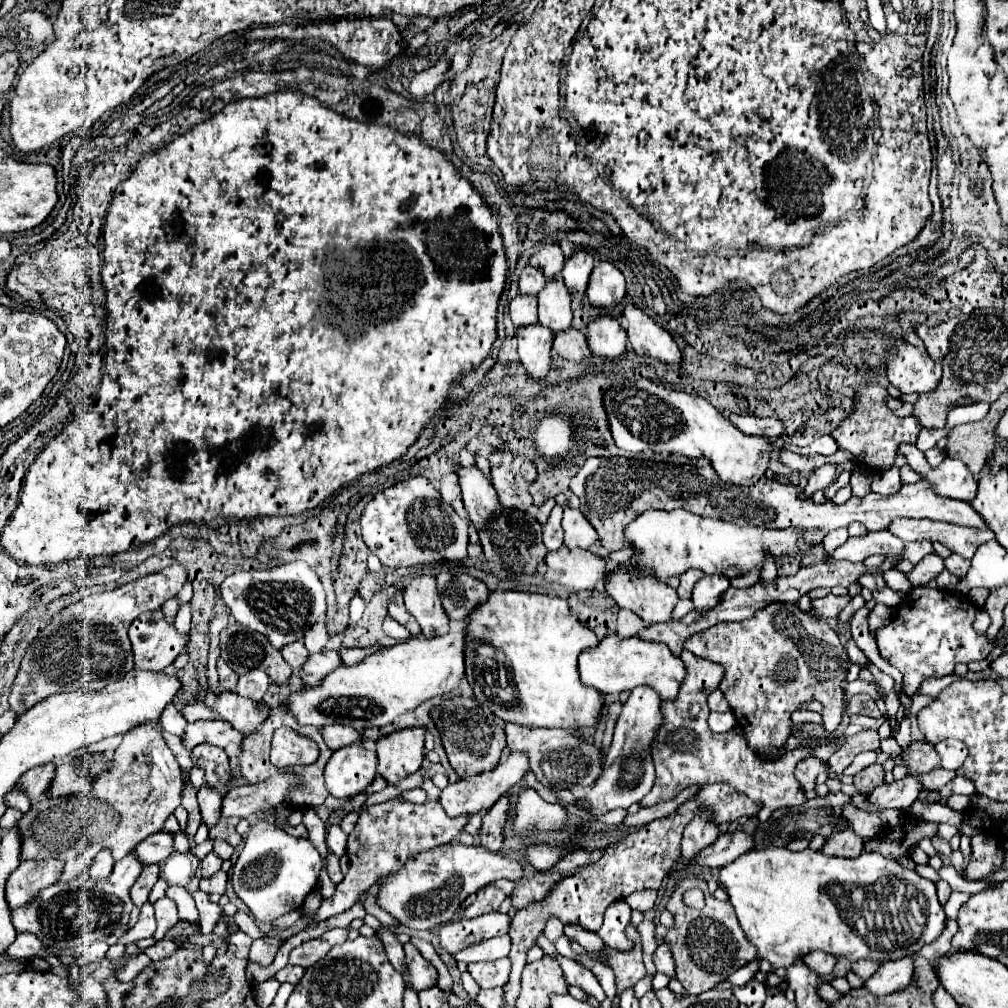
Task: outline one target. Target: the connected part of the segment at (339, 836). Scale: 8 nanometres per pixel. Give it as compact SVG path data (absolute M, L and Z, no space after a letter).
M330 825L326 843L339 858L347 853L347 836L339 826Z

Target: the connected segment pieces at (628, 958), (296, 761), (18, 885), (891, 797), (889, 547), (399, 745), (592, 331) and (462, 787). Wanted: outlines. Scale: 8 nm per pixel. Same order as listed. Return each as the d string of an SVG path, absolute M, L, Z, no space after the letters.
M634 926L626 928L628 938L634 942L634 950L630 952L618 952L614 948L606 948L602 956L610 962L616 974L616 986L618 994L624 992L626 988L632 988L640 978L646 976L646 968L642 964L642 950L640 950L640 936Z
M278 728L272 736L272 752L270 762L276 768L288 768L288 766L308 766L318 760L318 746L298 736L290 728Z
M22 860L20 866L6 880L6 900L10 908L28 904L38 892L58 880L62 874L62 860Z
M910 774L900 782L882 784L878 788L874 788L874 792L864 794L866 800L870 802L870 808L866 808L866 812L880 814L882 810L888 810L888 808L904 810L918 798L920 790L922 790L922 784Z
M888 530L868 532L860 538L848 538L842 546L832 552L834 560L850 560L850 562L864 562L872 554L884 556L898 556L904 548L904 542L890 534Z
M402 728L376 740L378 774L394 785L416 772L424 760L424 728Z
M604 314L596 316L588 324L588 334L586 334L588 348L592 354L614 360L620 358L628 350L628 336L626 330L620 326L618 318Z
M510 752L508 758L502 758L496 768L492 768L490 772L482 772L482 774L474 774L474 776L468 776L468 778L460 778L458 782L454 784L448 784L442 794L440 794L440 804L444 808L444 812L454 818L454 816L460 816L460 814L480 814L480 812L486 812L492 808L492 804L506 792L510 790L512 786L516 786L524 774L528 772L528 760L526 760L526 754L524 752Z

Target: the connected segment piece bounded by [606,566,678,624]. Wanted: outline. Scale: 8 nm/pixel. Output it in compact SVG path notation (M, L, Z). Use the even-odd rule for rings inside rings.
M616 568L606 580L606 592L620 608L628 608L642 620L656 624L668 622L678 602L678 594L668 584L654 584L654 580L634 578L626 568Z

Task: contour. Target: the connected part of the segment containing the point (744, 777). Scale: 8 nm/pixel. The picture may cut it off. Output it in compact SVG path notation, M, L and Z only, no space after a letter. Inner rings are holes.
M682 650L680 660L686 666L686 680L682 680L682 688L674 700L662 702L664 724L652 748L656 780L650 794L642 798L640 806L648 808L658 802L672 800L680 790L684 790L690 784L714 784L714 782L726 782L732 788L750 796L752 800L762 802L764 808L760 812L760 822L766 822L778 808L802 806L806 802L806 794L804 788L798 786L798 780L794 778L794 766L806 756L810 756L810 746L786 752L780 760L768 762L762 760L760 756L754 756L754 752L746 748L746 736L742 736L742 732L734 730L726 734L710 732L706 722L708 720L706 698L710 692L718 688L724 670L708 660L694 658L694 654L688 650Z

